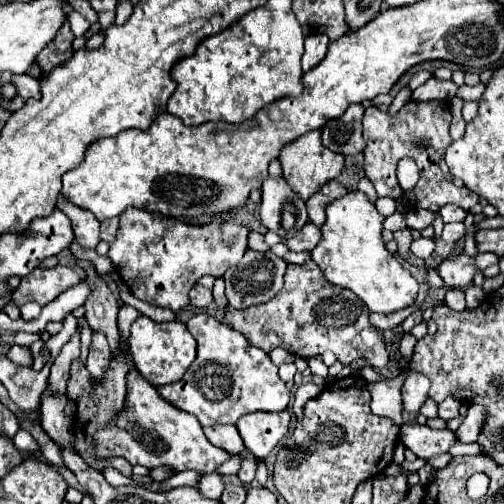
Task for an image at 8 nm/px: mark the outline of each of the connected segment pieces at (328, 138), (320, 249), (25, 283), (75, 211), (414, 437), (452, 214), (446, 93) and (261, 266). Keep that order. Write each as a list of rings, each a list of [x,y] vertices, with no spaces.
[[[351,104],[341,118],[329,120],[323,126],[323,144],[339,154],[357,154],[365,150],[365,140],[361,136],[363,104]]]
[[[347,192],[325,208],[327,220],[321,226],[321,240],[311,250],[311,260],[323,270],[325,278],[357,294],[371,312],[391,314],[415,302],[419,284],[409,270],[385,248],[381,238],[383,216],[363,192]]]
[[[57,264],[55,268],[35,268],[29,276],[21,278],[21,284],[11,298],[17,306],[25,302],[37,302],[45,306],[69,286],[75,286],[75,282],[79,282],[79,276],[67,266]]]
[[[59,196],[59,200],[57,200],[57,208],[69,216],[71,226],[73,226],[73,236],[79,246],[95,248],[101,242],[99,222],[97,222],[97,218],[93,218],[93,214],[89,214],[89,210],[69,206],[69,202],[65,202],[63,196]]]
[[[417,422],[401,424],[399,440],[403,442],[405,448],[409,448],[419,458],[433,458],[437,454],[443,454],[449,450],[449,446],[457,442],[451,430],[433,430]]]
[[[445,204],[437,214],[441,216],[441,220],[443,220],[445,224],[449,224],[449,222],[461,222],[461,220],[465,220],[465,216],[467,216],[467,212],[465,212],[463,208],[453,206],[453,204]]]
[[[429,78],[423,86],[419,86],[411,96],[415,102],[423,100],[451,100],[457,92],[457,86],[453,82],[441,82],[435,78]]]
[[[247,250],[245,256],[241,258],[241,262],[237,266],[229,268],[225,272],[225,276],[223,276],[223,280],[225,280],[225,296],[229,300],[229,306],[237,308],[237,310],[245,310],[249,306],[269,302],[283,288],[285,268],[287,268],[287,264],[279,256],[275,256],[271,252],[263,254],[263,252]]]

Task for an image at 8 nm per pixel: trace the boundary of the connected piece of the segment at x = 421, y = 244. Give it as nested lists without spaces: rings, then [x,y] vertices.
[[[417,238],[411,244],[411,254],[427,260],[431,256],[431,252],[435,250],[435,240],[433,238]]]

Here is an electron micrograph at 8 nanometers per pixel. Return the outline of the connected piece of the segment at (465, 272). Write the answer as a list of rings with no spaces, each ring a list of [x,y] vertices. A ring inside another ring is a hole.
[[[459,254],[455,258],[443,260],[435,266],[437,274],[449,288],[463,288],[473,282],[473,276],[477,270],[485,270],[491,264],[497,264],[499,258],[495,254],[477,254],[475,258],[469,258],[465,254]]]

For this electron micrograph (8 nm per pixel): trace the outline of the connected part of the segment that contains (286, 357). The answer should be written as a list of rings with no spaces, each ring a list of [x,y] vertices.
[[[275,348],[269,353],[272,362],[276,366],[280,366],[284,363],[292,363],[295,360],[295,355],[287,352],[283,348]]]

